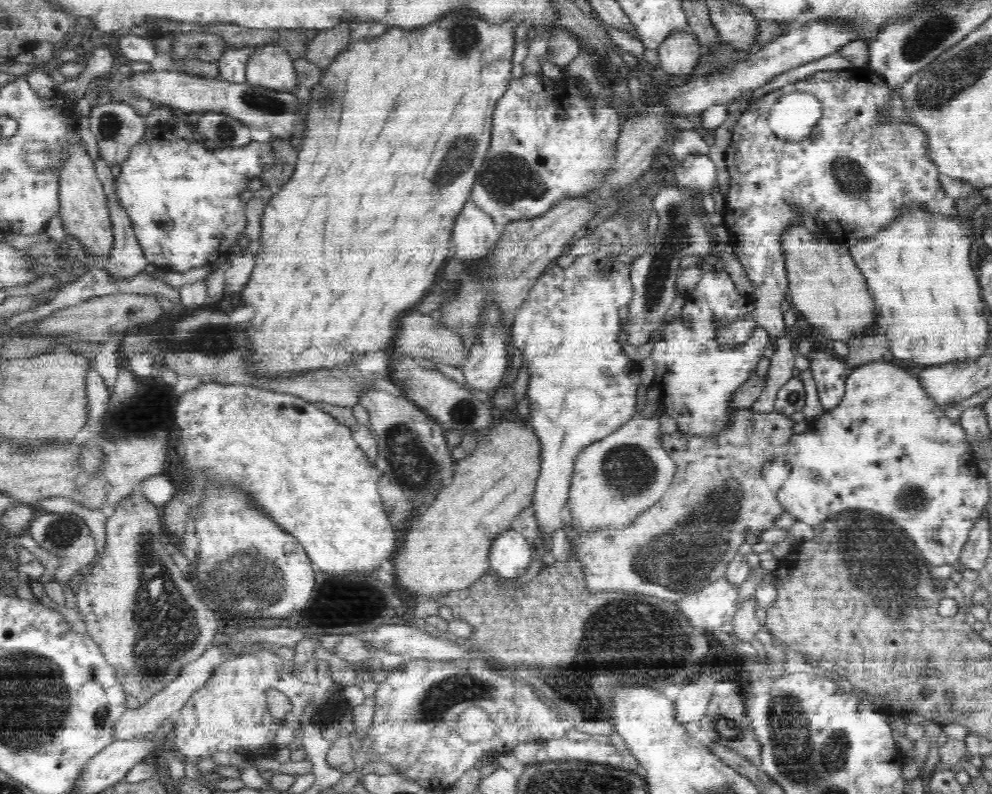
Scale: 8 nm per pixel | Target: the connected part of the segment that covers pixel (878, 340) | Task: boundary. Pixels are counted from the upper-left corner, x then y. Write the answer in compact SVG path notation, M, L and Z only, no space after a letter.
M878 326L873 336L855 338L846 342L850 349L849 354L843 359L846 376L859 366L876 362L892 363L895 357L887 346L888 340L884 335L878 334L877 330Z

